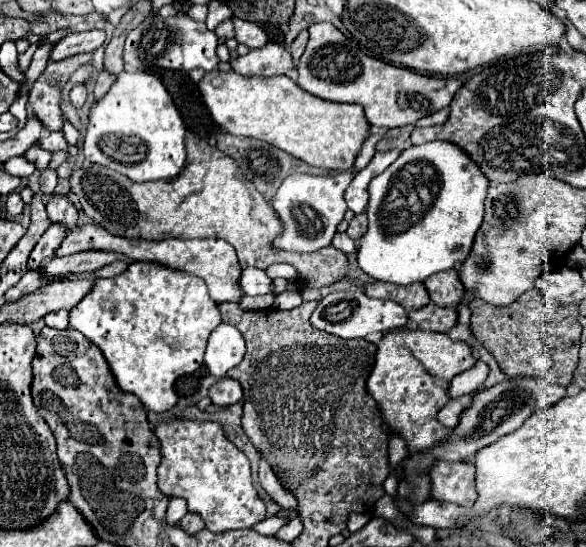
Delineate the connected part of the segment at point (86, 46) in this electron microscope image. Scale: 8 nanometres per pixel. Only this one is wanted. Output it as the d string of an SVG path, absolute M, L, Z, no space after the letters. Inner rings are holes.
M103 30L73 32L73 34L67 34L65 38L61 38L61 40L53 46L53 50L51 50L51 54L49 54L49 60L57 62L57 60L69 58L69 56L75 56L75 54L95 52L103 42L105 42L105 32L103 32Z

